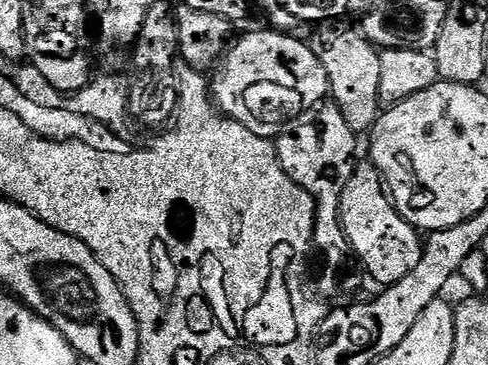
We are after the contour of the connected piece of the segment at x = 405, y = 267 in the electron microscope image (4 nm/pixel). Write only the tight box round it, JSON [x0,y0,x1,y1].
[341,161,422,285]

